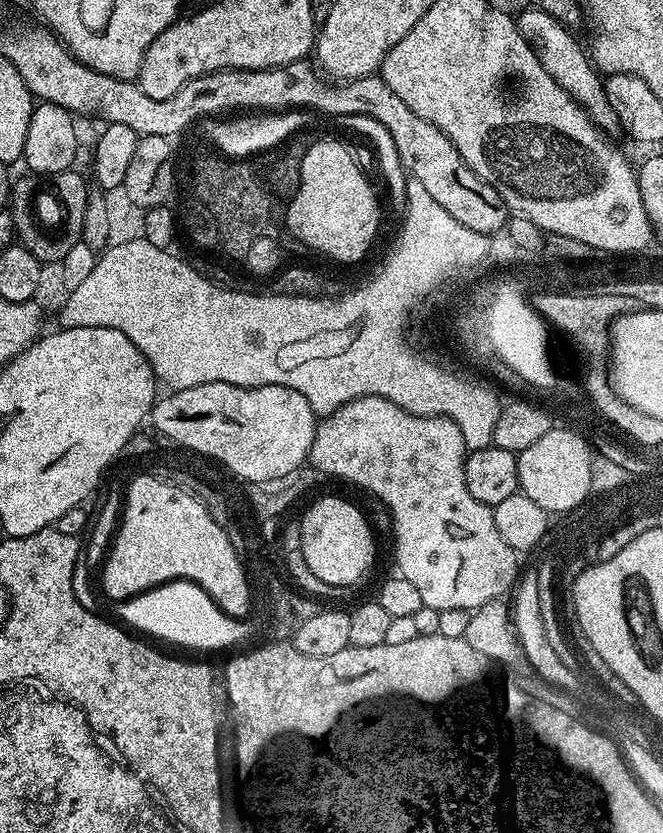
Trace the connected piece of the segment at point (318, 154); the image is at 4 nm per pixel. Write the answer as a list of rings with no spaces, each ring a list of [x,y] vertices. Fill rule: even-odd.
[[[320,140],[317,144],[312,144],[304,152],[304,157],[299,157],[298,163],[301,166],[301,177],[304,180],[303,188],[300,189],[300,196],[295,198],[295,208],[292,208],[291,212],[291,222],[292,228],[295,228],[296,232],[300,236],[304,237],[304,240],[308,240],[308,243],[317,244],[317,248],[322,248],[326,252],[331,252],[333,256],[339,256],[339,259],[344,260],[353,260],[356,259],[356,256],[360,256],[368,240],[371,240],[372,234],[380,232],[382,226],[380,225],[380,204],[376,199],[378,198],[377,189],[374,188],[371,191],[368,191],[368,185],[365,183],[365,177],[367,171],[362,167],[358,161],[352,157],[352,152],[344,144],[339,144],[336,140]]]

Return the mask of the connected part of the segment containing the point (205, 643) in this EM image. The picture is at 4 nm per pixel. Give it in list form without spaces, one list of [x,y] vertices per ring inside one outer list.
[[[173,580],[158,588],[149,588],[147,592],[141,592],[139,596],[123,601],[119,608],[119,619],[129,629],[137,628],[132,629],[137,633],[149,632],[160,640],[181,644],[184,648],[228,648],[244,636],[244,628],[240,625],[243,623],[235,616],[226,615],[191,580]]]

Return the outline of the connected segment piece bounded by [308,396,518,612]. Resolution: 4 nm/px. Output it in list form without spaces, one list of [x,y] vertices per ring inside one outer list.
[[[363,396],[357,400],[341,403],[339,410],[330,416],[323,417],[317,423],[314,442],[308,451],[308,460],[312,466],[317,467],[318,470],[324,470],[330,478],[337,476],[340,480],[349,480],[350,483],[357,484],[358,487],[365,488],[368,492],[373,492],[388,507],[388,512],[392,515],[392,536],[396,539],[395,571],[404,576],[406,582],[411,582],[416,587],[424,606],[433,607],[438,612],[442,610],[471,610],[491,600],[501,599],[505,595],[504,591],[508,587],[509,591],[518,580],[518,567],[516,568],[518,553],[516,549],[508,545],[506,538],[502,538],[502,534],[498,534],[498,526],[494,526],[492,508],[487,504],[478,502],[478,498],[474,498],[470,494],[470,490],[466,490],[465,455],[466,449],[462,430],[458,430],[458,426],[453,420],[445,416],[415,416],[381,396]]]

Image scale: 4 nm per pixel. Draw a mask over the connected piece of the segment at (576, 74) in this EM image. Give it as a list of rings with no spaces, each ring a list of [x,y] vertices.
[[[531,6],[525,8],[521,16],[515,17],[515,21],[522,38],[526,38],[526,42],[534,50],[538,62],[546,66],[546,72],[558,82],[558,86],[562,86],[562,90],[569,92],[576,103],[581,104],[588,111],[588,117],[596,123],[597,128],[608,134],[612,134],[614,130],[617,131],[616,112],[608,101],[605,81],[595,63],[590,59],[585,45],[583,48],[576,41],[577,33],[540,8]]]

